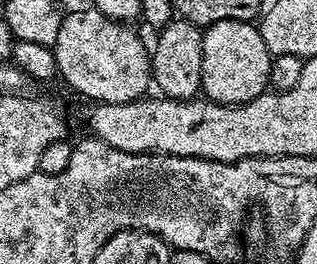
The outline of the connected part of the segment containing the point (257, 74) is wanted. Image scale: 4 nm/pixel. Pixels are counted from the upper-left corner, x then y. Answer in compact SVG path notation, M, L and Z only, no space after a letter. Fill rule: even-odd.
M226 20L203 29L201 42L201 92L215 104L244 104L268 91L271 83L271 51L251 22Z

